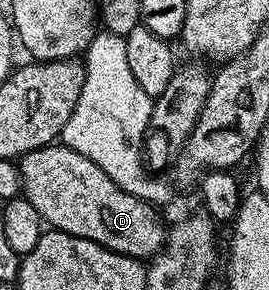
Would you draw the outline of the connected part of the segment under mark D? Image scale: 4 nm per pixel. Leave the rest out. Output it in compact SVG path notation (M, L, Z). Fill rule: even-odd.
M51 145L32 149L27 155L21 156L17 164L19 175L22 176L21 194L28 201L32 201L36 213L40 213L43 224L49 225L55 231L72 233L76 237L84 237L104 245L121 255L127 255L133 259L149 260L162 250L167 228L162 227L162 219L158 216L159 208L153 203L146 202L140 197L132 197L132 193L124 193L100 165L88 161L76 149L65 145Z

